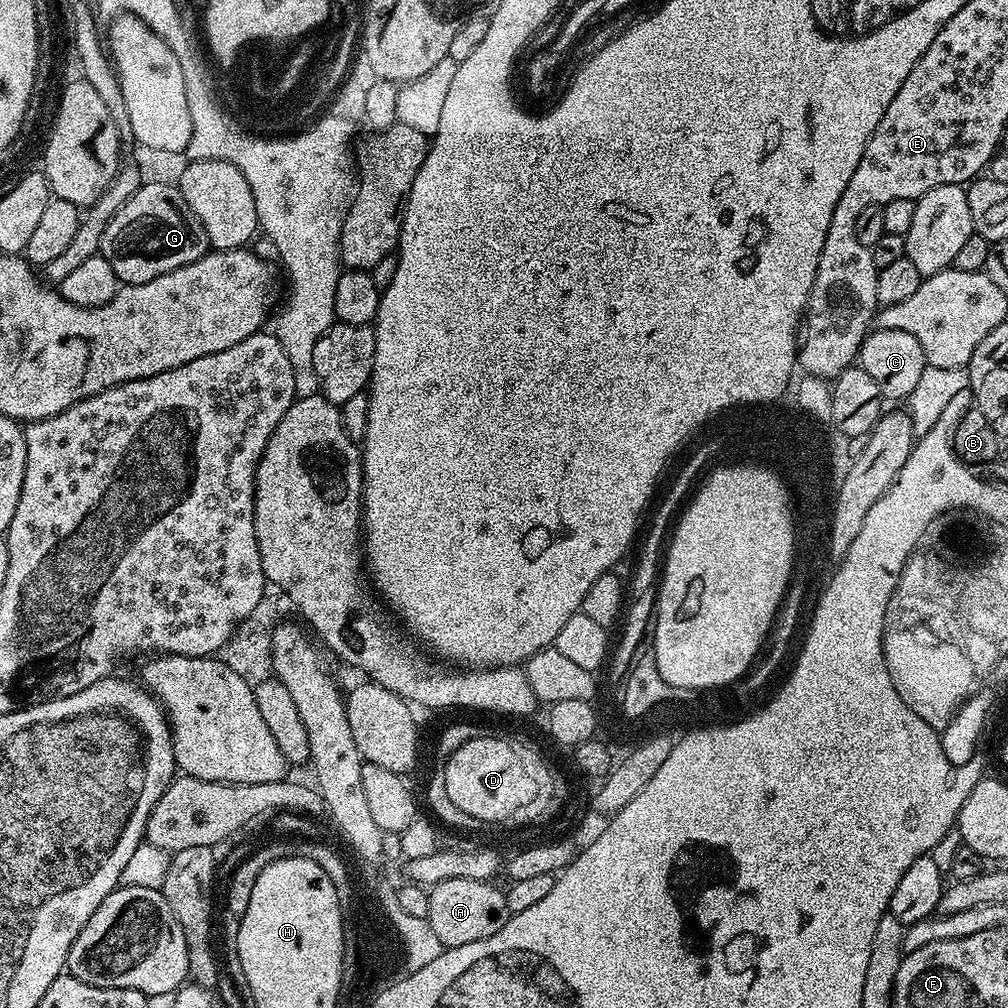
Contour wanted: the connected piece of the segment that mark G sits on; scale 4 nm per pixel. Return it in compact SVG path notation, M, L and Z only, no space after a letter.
M156 180L153 184L148 182L141 183L137 192L135 192L126 203L110 218L106 230L100 239L99 255L114 266L114 274L119 278L121 285L141 284L150 282L150 278L158 278L162 274L170 274L170 270L178 270L178 266L186 266L198 258L202 258L210 251L208 235L198 222L194 210L186 206L186 198L182 198L179 187L175 183L163 184Z

